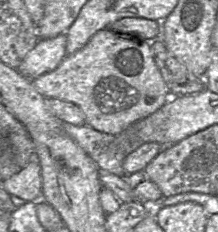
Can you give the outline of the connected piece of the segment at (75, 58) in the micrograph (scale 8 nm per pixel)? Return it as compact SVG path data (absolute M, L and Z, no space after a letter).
M104 28L87 44L66 55L51 72L32 80L45 98L58 98L76 104L85 115L85 124L97 131L118 136L134 123L159 110L170 92L151 53L151 41Z

